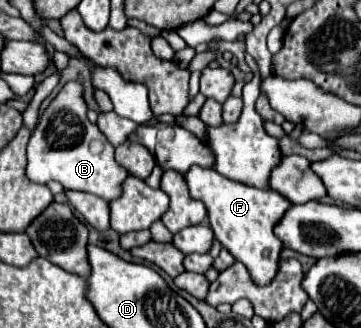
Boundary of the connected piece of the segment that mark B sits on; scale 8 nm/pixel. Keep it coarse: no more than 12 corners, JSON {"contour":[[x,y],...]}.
{"contour":[[64,85],[32,133],[26,175],[106,201],[128,173]]}

